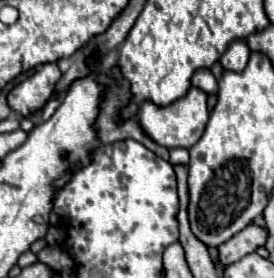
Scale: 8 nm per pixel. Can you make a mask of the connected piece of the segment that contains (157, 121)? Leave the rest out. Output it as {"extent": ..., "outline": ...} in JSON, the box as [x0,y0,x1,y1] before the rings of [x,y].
{"extent":[138,87,208,149],"outline":[[[190,87],[188,93],[180,99],[176,99],[170,105],[156,105],[152,101],[144,101],[138,109],[138,121],[148,137],[152,137],[158,145],[164,145],[168,149],[172,147],[186,147],[190,149],[202,135],[208,119],[206,109],[206,93],[202,89]]]}

